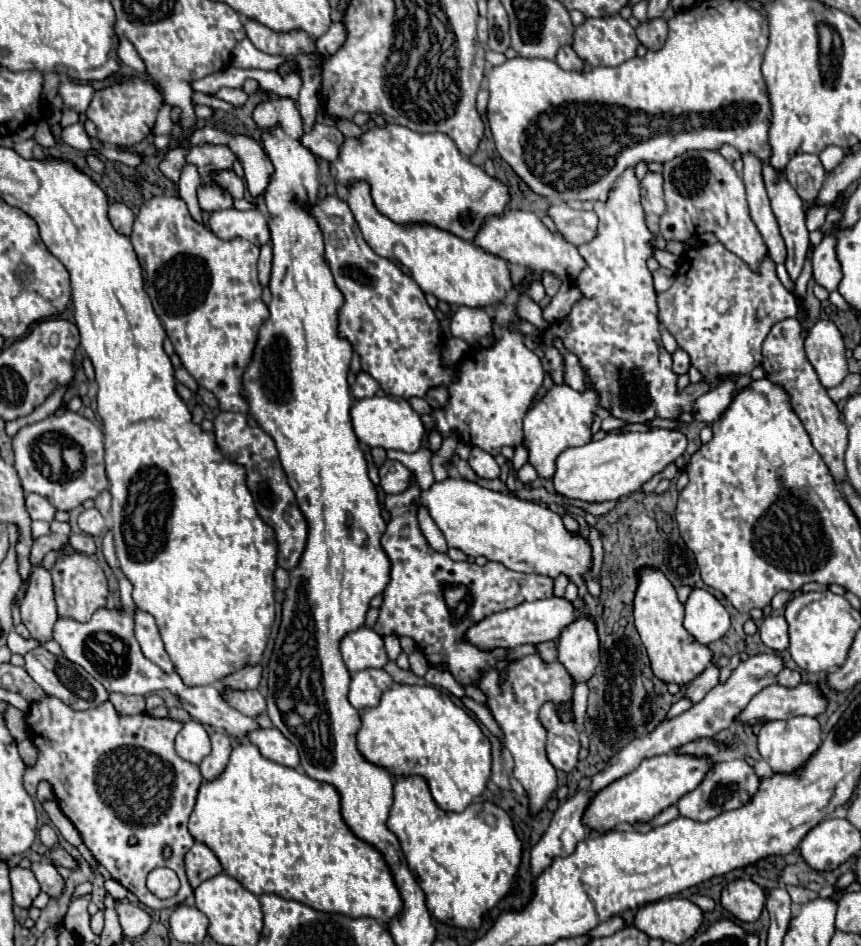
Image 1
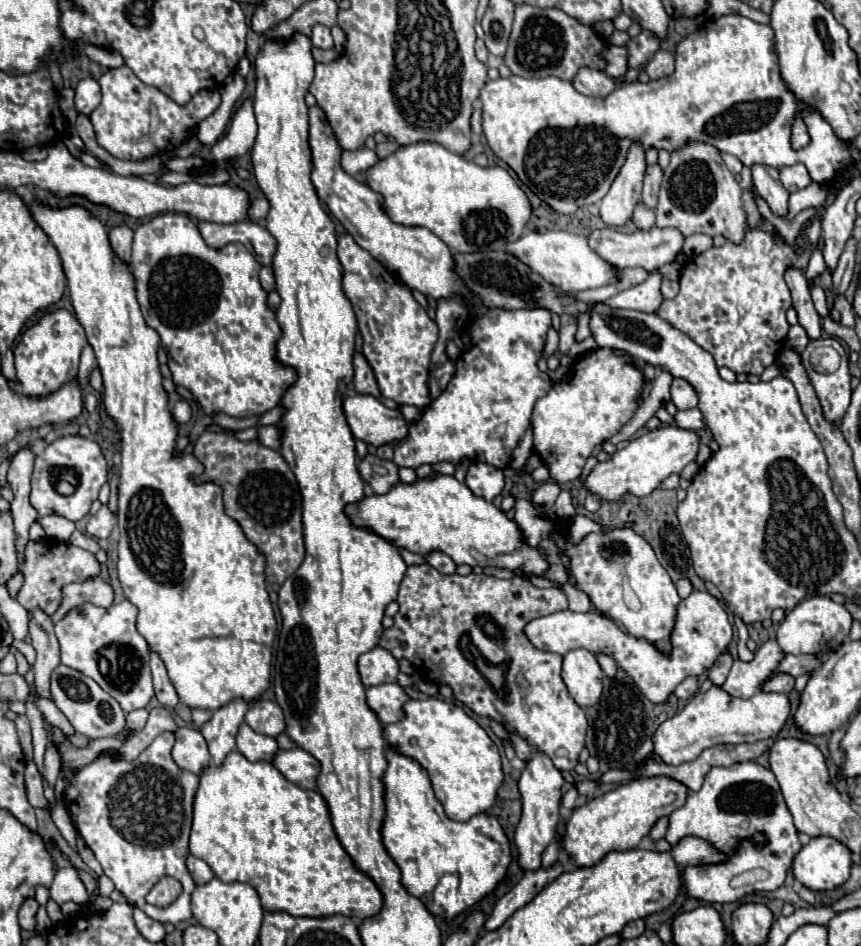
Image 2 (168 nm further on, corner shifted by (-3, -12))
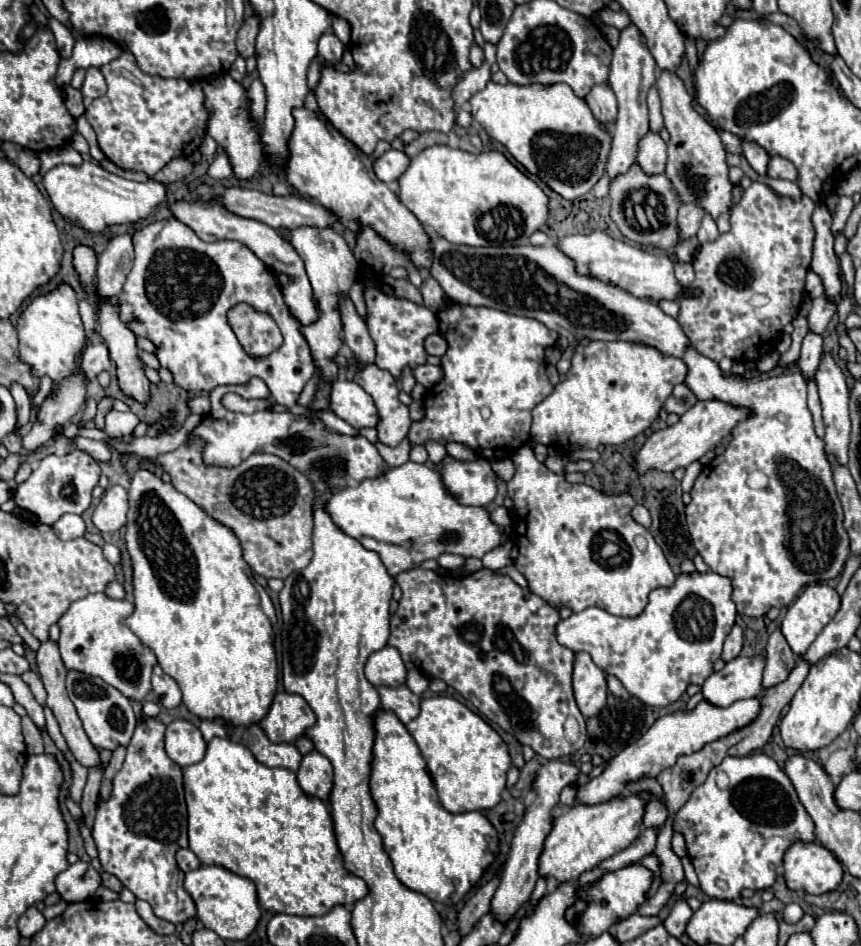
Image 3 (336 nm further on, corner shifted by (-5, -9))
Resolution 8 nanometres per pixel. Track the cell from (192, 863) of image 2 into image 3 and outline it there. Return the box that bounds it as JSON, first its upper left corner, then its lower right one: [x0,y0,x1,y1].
[175,848,201,872]

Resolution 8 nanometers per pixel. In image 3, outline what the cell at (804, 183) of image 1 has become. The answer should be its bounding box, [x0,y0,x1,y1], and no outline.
[767,156,797,180]

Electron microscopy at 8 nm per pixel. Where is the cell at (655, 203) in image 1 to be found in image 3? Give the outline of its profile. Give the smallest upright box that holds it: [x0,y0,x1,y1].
[637,130,667,174]

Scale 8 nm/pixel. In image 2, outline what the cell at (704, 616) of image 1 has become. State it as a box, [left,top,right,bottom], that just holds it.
[523,591,733,703]

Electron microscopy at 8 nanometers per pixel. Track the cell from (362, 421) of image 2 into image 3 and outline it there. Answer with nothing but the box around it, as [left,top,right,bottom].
[329,378,377,430]

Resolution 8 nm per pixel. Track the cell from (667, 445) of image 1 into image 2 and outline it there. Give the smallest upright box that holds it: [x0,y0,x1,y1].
[581,425,699,501]

